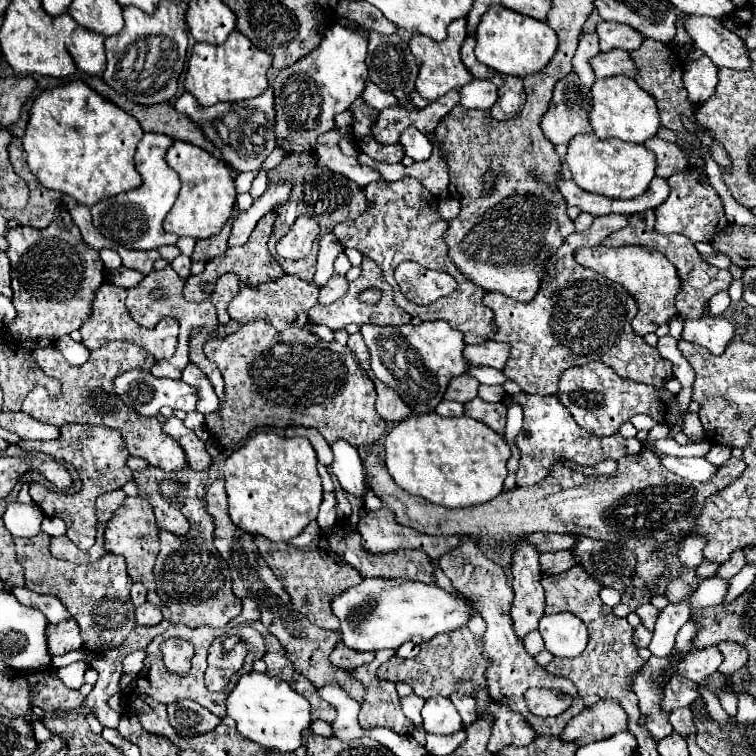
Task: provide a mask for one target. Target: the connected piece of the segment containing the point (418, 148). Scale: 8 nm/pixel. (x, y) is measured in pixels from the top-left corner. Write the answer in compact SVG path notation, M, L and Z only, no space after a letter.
M408 126L408 128L404 130L404 134L400 136L400 144L404 146L406 154L408 154L410 158L414 158L416 162L426 160L426 158L432 154L432 144L430 144L428 136L422 134L422 132L420 132L418 128L414 128L414 126Z

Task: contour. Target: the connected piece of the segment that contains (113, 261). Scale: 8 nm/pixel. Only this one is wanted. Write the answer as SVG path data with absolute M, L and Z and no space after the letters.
M102 248L102 250L100 250L100 258L102 258L102 262L104 262L104 266L106 266L108 270L116 270L116 268L122 266L122 260L120 260L118 252L114 252L114 250Z

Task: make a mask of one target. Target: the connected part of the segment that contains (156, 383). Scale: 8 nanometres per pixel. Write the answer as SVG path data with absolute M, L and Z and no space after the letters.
M134 368L134 370L128 370L120 376L116 376L114 380L114 392L120 396L120 400L124 400L124 404L128 404L128 408L140 412L142 416L158 416L160 408L168 406L172 410L184 410L184 412L190 412L190 410L196 410L196 390L188 384L184 384L182 380L172 380L172 378L156 378L152 376L150 372L144 372L140 368Z

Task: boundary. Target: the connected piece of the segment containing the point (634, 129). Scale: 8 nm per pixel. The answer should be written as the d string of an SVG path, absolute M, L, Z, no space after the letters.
M612 76L602 78L592 84L592 112L590 112L590 124L594 128L594 134L600 140L620 138L630 144L644 144L646 140L654 138L660 130L660 116L656 102L648 92L644 92L632 78L626 76Z

